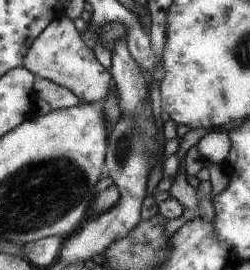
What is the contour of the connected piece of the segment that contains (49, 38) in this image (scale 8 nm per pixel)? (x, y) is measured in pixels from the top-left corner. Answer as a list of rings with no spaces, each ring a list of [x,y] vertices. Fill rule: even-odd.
[[[66,16],[53,19],[42,33],[34,39],[23,57],[21,65],[27,69],[36,79],[46,78],[58,85],[69,89],[80,102],[101,104],[108,91],[112,78],[110,73],[94,59],[92,49],[83,42],[81,35],[74,29],[74,25]]]

